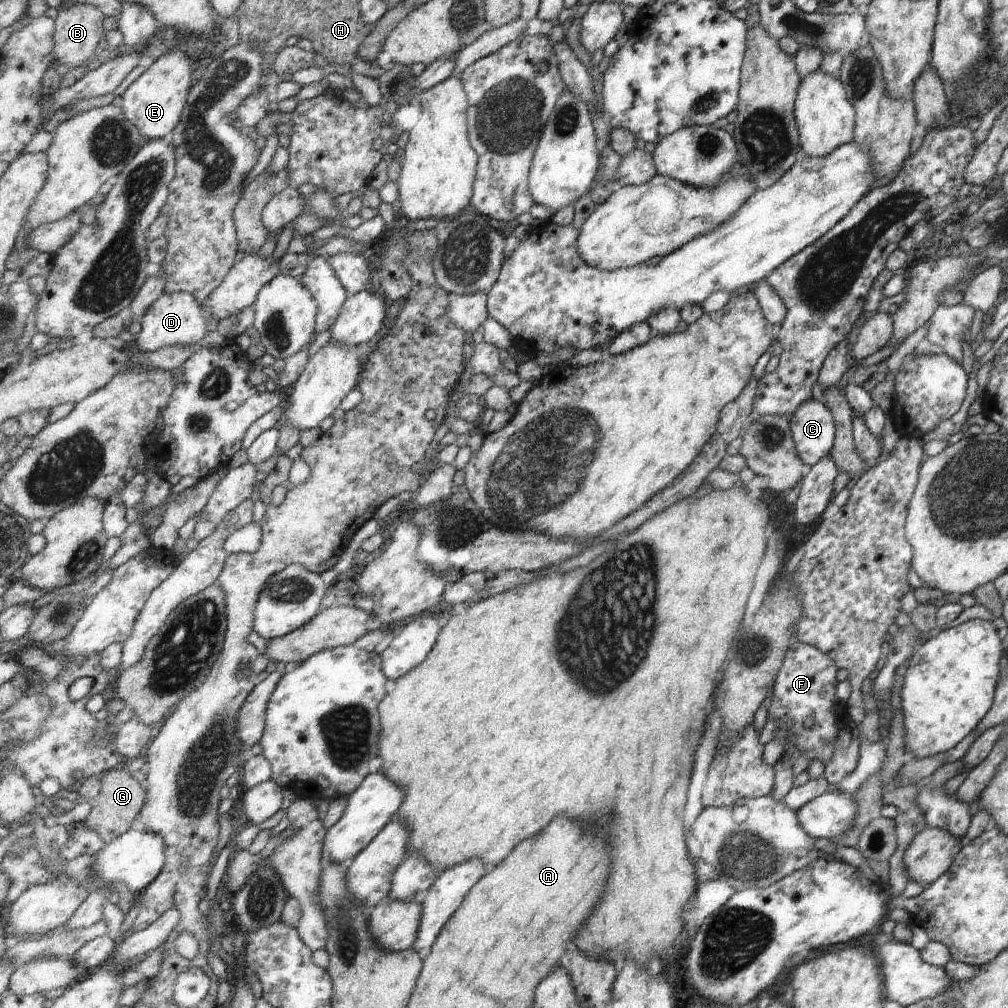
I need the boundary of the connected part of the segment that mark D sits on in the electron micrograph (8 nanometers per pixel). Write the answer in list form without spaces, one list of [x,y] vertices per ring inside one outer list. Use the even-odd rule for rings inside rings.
[[[177,292],[159,297],[153,306],[146,310],[140,322],[140,331],[132,343],[141,352],[157,352],[169,346],[185,344],[199,347],[199,342],[207,335],[207,320],[200,302],[189,292]]]

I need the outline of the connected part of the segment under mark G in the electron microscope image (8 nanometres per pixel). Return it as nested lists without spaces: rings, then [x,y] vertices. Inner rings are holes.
[[[124,766],[108,771],[101,776],[101,780],[101,793],[89,802],[92,809],[84,823],[93,828],[104,842],[113,842],[131,831],[131,823],[135,822],[145,806],[147,792],[145,786],[139,782],[139,776],[129,773]]]

